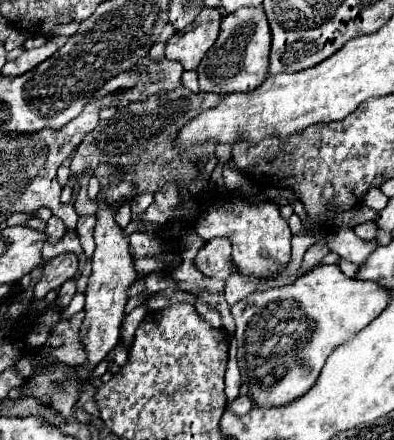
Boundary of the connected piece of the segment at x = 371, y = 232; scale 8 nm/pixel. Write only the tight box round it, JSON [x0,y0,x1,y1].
[354,222,376,240]

